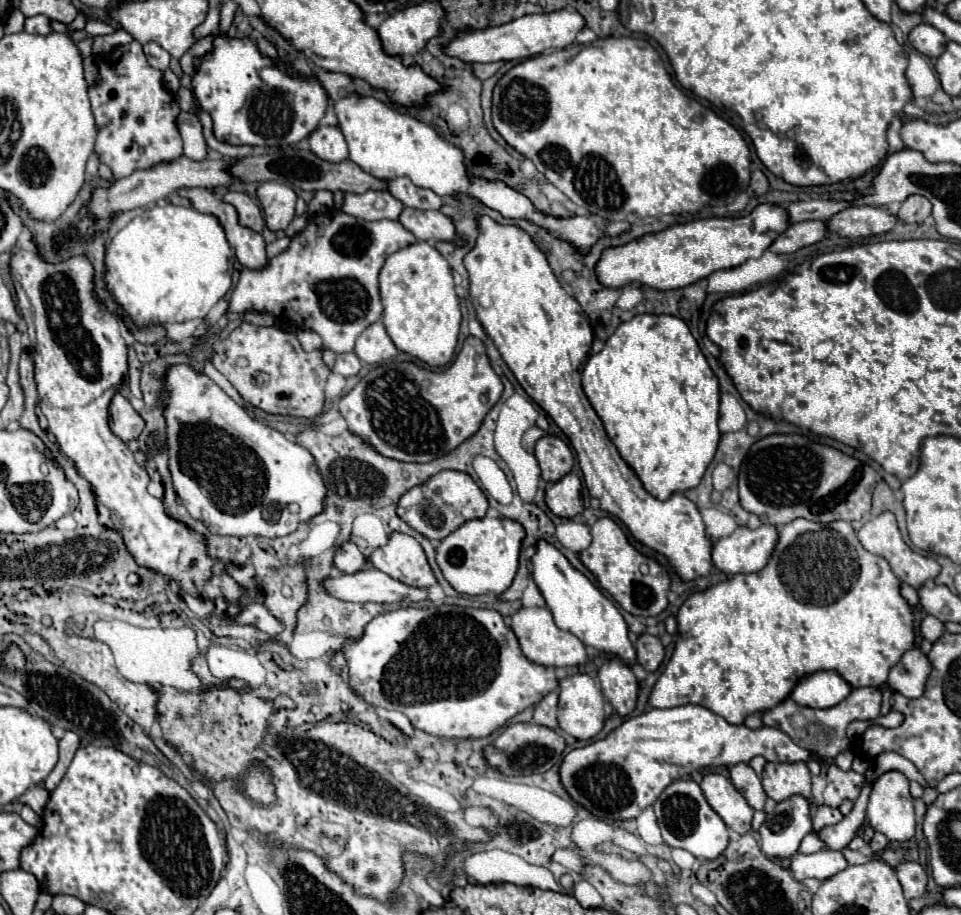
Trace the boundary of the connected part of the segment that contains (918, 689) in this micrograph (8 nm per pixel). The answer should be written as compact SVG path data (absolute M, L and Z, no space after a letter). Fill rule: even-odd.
M912 648L902 656L900 664L892 668L888 676L888 690L906 698L920 698L924 696L930 672L932 664L928 656L920 648Z

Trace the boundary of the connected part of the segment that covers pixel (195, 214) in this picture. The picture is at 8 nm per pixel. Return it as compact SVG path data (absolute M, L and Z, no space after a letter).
M154 206L130 220L128 226L124 226L106 246L104 282L116 304L120 304L138 328L186 322L192 318L204 318L210 308L226 296L232 286L234 260L234 250L216 216L202 214L192 206Z

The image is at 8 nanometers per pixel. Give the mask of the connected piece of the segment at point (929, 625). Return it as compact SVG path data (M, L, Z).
M926 616L920 624L920 634L930 640L936 642L942 634L944 634L944 622L940 622L936 616Z

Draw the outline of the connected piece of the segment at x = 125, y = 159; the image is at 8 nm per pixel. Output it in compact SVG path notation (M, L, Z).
M134 40L100 56L98 80L88 88L88 96L100 128L94 152L102 164L110 166L114 178L130 176L138 166L150 168L182 156L182 138L176 126L180 106L164 88L162 72L148 64L140 42Z

